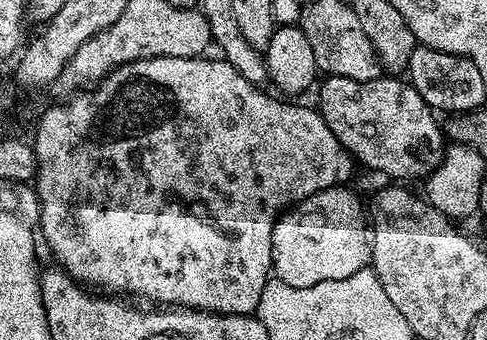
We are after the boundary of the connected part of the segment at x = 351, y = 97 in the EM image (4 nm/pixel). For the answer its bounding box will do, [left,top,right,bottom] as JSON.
[320,75,444,177]

